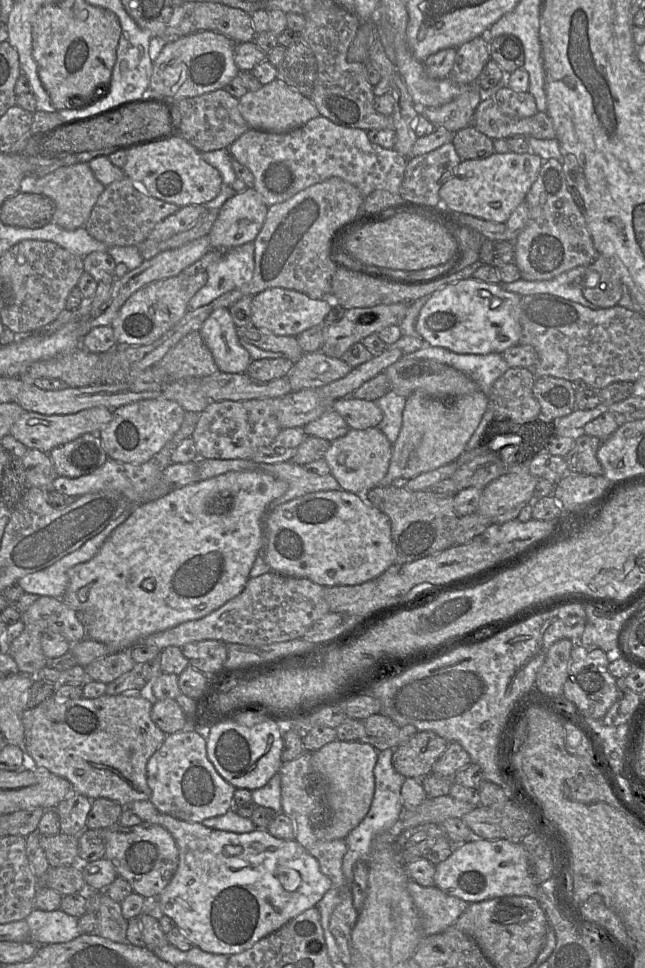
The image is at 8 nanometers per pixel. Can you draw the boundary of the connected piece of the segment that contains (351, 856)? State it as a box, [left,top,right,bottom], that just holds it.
[342,749,405,889]

